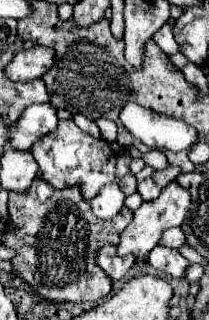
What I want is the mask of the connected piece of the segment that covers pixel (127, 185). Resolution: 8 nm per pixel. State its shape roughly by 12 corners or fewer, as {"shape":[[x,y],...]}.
{"shape":[[127,173],[119,179],[125,195],[137,191],[135,175]]}

